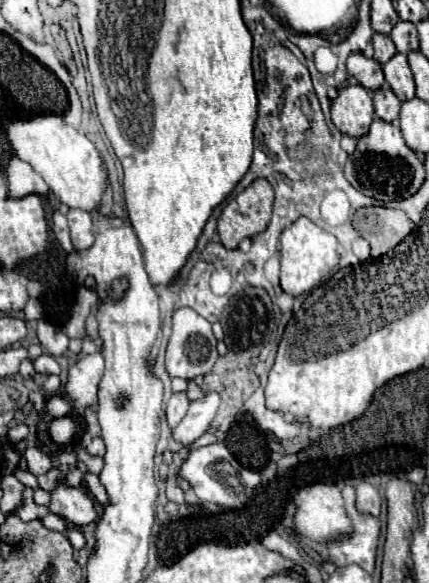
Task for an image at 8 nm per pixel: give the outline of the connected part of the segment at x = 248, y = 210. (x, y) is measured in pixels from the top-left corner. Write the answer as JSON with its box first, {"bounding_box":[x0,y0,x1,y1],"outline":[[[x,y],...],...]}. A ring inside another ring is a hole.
{"bounding_box":[217,178,273,250],"outline":[[[257,178],[223,208],[217,222],[221,244],[235,250],[241,240],[261,234],[271,220],[271,208],[273,188],[265,178]]]}

